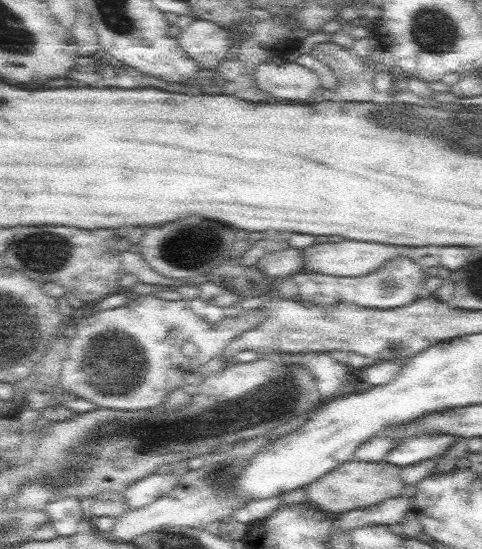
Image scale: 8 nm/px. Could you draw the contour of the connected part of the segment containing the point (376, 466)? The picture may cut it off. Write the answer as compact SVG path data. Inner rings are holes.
M352 459L304 488L310 503L332 514L342 515L353 510L376 506L377 503L398 497L405 491L406 485L399 465L386 460L365 462Z

